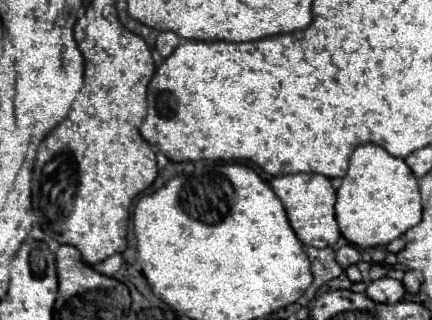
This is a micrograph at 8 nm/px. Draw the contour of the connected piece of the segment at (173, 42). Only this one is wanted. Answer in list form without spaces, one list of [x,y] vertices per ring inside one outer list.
[[[163,31],[163,33],[157,37],[157,51],[159,51],[159,55],[161,55],[163,59],[167,59],[181,41],[183,41],[183,39],[181,39],[179,35],[175,35],[173,31]]]

